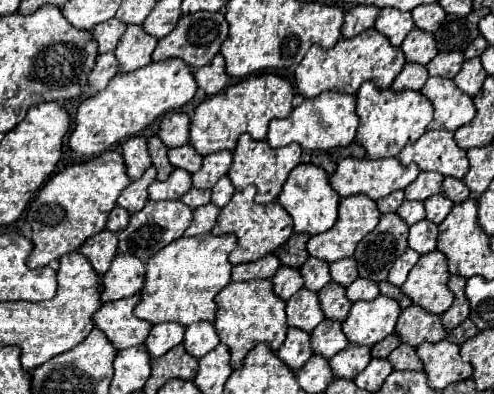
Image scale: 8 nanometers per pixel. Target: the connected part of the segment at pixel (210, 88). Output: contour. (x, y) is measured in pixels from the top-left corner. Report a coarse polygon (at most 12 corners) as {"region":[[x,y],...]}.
{"region":[[216,55],[196,69],[196,83],[216,95],[228,83],[226,59]]}

